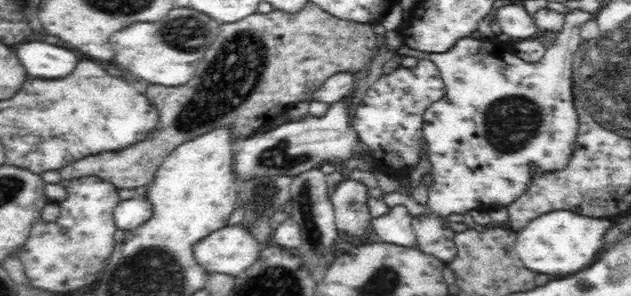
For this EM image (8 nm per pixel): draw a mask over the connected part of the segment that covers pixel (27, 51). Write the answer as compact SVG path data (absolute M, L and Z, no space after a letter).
M44 42L20 44L20 48L16 48L16 54L28 78L33 79L64 79L80 63L80 58L72 50Z

